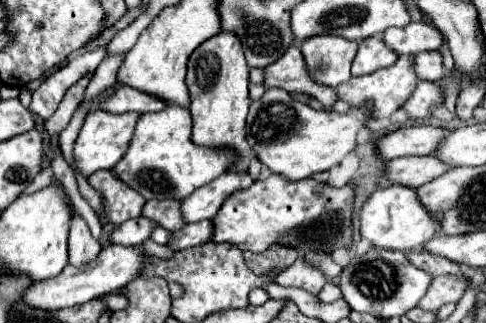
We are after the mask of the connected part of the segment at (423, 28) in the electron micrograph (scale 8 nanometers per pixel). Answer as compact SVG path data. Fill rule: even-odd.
M412 22L404 28L388 28L382 38L400 56L438 50L446 42L446 36L426 22Z

